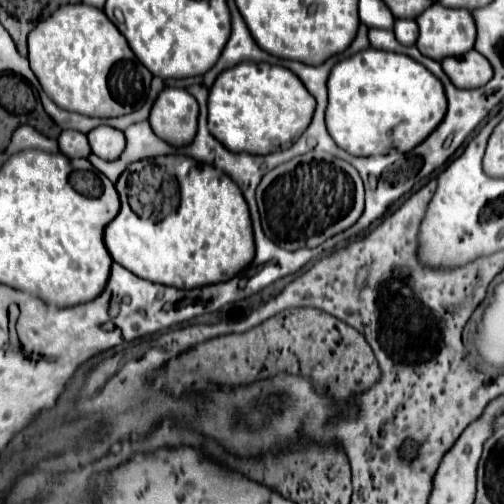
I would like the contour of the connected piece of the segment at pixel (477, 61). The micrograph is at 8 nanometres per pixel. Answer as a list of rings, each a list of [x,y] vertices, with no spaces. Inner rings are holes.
[[[476,50],[456,58],[444,58],[440,64],[452,84],[458,88],[480,88],[494,76],[490,62]]]

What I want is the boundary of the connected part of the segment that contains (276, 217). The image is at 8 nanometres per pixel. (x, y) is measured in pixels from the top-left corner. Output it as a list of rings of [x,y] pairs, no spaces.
[[[308,152],[266,172],[256,188],[264,234],[284,250],[316,248],[358,222],[364,210],[364,184],[354,166],[328,152]]]

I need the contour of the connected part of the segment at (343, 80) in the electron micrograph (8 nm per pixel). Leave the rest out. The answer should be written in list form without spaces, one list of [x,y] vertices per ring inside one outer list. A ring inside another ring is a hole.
[[[368,48],[338,62],[328,78],[326,126],[334,142],[352,156],[386,154],[392,148],[398,152],[410,152],[414,146],[418,146],[432,134],[432,130],[442,122],[444,114],[446,114],[446,96],[442,82],[422,64],[414,62],[410,56],[404,54]]]

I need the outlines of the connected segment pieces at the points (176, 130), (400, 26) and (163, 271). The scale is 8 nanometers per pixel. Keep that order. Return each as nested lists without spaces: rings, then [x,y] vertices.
[[[164,88],[150,112],[150,126],[158,138],[180,148],[194,140],[198,102],[182,88]]]
[[[396,20],[394,34],[396,34],[400,44],[414,46],[416,38],[418,38],[418,24],[414,20]]]
[[[184,156],[148,158],[134,162],[128,168],[126,188],[154,188],[154,202],[162,202],[166,206],[172,204],[170,212],[168,208],[164,208],[160,214],[156,214],[156,218],[142,218],[132,210],[126,196],[126,200],[122,200],[120,214],[106,226],[104,240],[106,246],[112,248],[110,254],[114,262],[122,264],[132,274],[156,284],[192,290],[208,284],[226,282],[254,260],[254,234],[248,204],[240,188],[234,182],[230,182],[230,178],[226,178],[222,170],[216,170],[214,166],[206,166]]]

